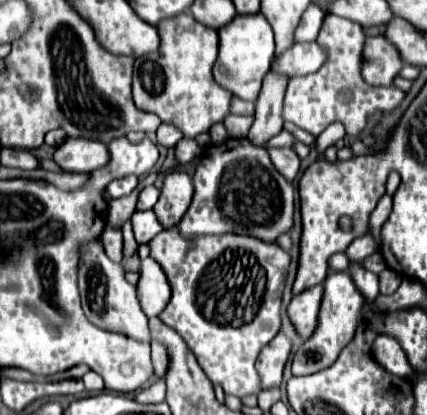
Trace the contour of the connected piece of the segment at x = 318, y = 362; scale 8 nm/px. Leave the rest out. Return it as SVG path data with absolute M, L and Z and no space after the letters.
M335 270L329 272L327 280L323 282L323 288L325 288L325 294L323 294L319 330L315 330L315 334L295 354L291 364L291 372L295 376L307 376L307 374L315 374L319 370L329 368L337 360L339 352L353 340L355 328L361 320L361 310L367 304L365 296L357 290L357 286L353 284L347 272L335 272Z

